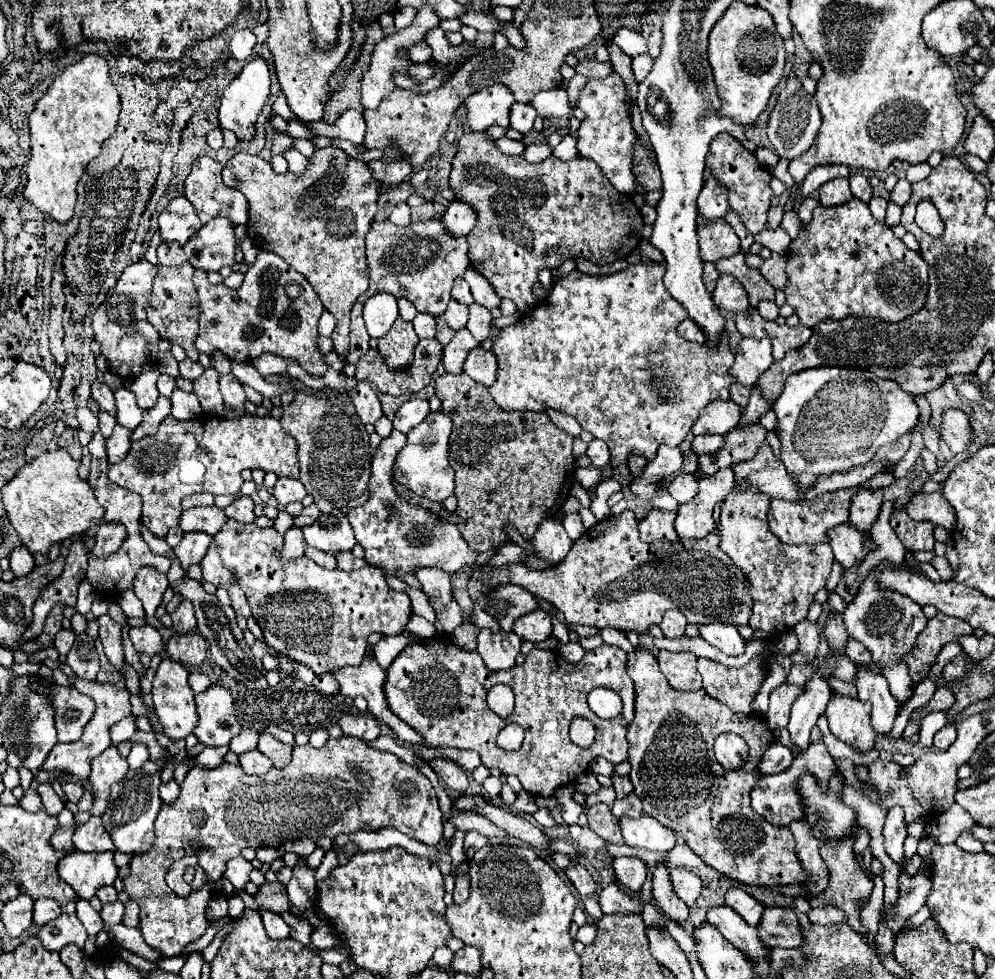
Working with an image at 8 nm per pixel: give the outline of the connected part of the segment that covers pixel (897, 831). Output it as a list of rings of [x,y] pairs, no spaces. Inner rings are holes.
[[[899,805],[889,809],[885,827],[883,827],[883,835],[885,835],[887,855],[895,863],[901,863],[903,861],[903,841],[907,837],[907,831],[905,831],[905,815],[903,815],[903,809],[899,809]]]

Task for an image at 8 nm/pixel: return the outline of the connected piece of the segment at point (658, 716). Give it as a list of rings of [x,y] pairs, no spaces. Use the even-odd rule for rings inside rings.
[[[637,647],[637,651],[629,655],[627,673],[635,683],[635,719],[627,731],[631,761],[629,777],[635,793],[643,801],[643,811],[669,827],[673,833],[681,835],[685,843],[705,861],[705,865],[717,869],[731,879],[765,887],[781,887],[809,879],[809,871],[801,865],[795,853],[795,839],[791,829],[767,823],[767,819],[757,815],[751,807],[751,787],[763,777],[759,775],[759,761],[767,747],[775,741],[775,735],[769,729],[765,715],[733,713],[721,701],[711,699],[703,689],[689,693],[679,693],[671,689],[671,685],[659,671],[657,659],[643,647]],[[727,731],[735,731],[749,745],[749,759],[739,771],[725,771],[713,755],[715,737]]]

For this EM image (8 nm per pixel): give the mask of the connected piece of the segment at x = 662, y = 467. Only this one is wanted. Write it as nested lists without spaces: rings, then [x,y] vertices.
[[[661,445],[657,451],[657,457],[645,465],[641,475],[637,475],[631,483],[629,489],[647,499],[653,509],[677,509],[677,501],[667,493],[661,491],[661,481],[671,477],[677,469],[683,465],[683,451],[679,447],[669,447]]]

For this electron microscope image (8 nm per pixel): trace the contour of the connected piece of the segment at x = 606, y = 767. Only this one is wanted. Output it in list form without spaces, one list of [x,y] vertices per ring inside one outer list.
[[[599,757],[599,759],[591,761],[589,769],[591,769],[593,775],[611,775],[613,773],[613,763],[607,761],[607,759],[603,759],[603,757]]]

